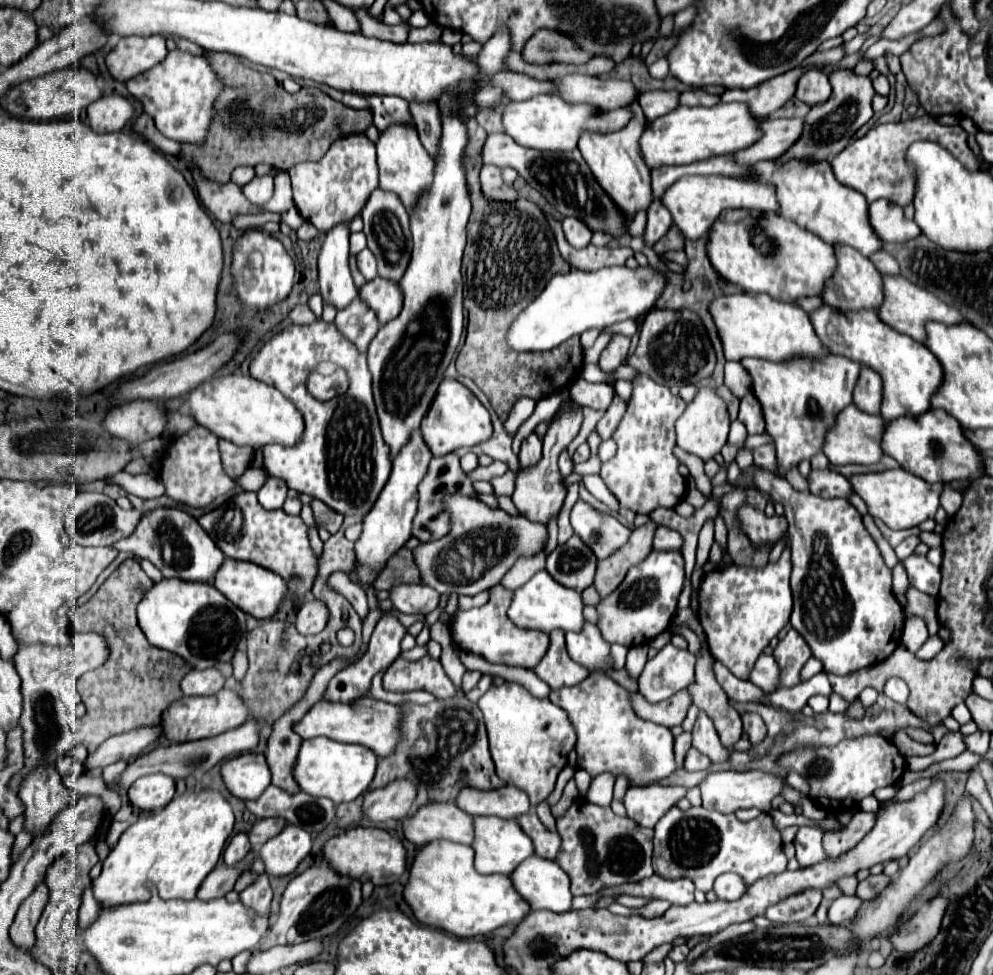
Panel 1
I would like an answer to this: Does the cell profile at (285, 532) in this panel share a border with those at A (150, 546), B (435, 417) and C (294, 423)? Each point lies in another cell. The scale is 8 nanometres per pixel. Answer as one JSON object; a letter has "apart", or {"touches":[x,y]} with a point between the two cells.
{"A":{"touches":[211,538]},"B":"apart","C":"apart"}

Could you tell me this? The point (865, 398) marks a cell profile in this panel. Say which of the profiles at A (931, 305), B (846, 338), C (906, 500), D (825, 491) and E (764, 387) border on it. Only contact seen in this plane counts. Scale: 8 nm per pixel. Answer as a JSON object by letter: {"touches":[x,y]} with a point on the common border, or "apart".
{"A":"apart","B":{"touches":[882,383]},"C":"apart","D":"apart","E":{"touches":[856,384]}}

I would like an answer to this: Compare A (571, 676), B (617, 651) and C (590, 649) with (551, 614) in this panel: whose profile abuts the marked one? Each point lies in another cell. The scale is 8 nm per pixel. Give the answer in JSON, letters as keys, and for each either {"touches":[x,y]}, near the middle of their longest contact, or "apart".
{"A":{"touches":[558,629]},"B":"apart","C":{"touches":[578,630]}}

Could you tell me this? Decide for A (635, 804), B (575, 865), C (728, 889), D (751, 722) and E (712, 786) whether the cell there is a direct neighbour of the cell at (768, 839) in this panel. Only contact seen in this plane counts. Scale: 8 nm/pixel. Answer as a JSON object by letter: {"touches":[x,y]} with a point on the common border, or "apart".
{"A":{"touches":[664,813]},"B":{"touches":[652,851]},"C":{"touches":[734,873]},"D":"apart","E":{"touches":[717,810]}}

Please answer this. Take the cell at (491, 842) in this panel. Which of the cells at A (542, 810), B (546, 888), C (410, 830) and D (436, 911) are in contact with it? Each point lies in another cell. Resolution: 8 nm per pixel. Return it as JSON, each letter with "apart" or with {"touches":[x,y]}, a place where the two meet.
{"A":"apart","B":{"touches":[521,863]},"C":{"touches":[473,830]},"D":{"touches":[480,872]}}

